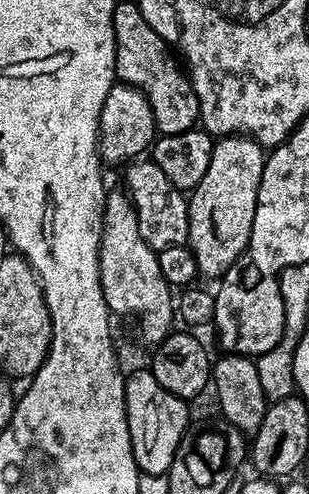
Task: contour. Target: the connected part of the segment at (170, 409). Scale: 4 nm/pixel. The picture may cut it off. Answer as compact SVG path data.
M143 368L136 374L126 375L125 404L127 405L127 419L129 420L129 436L133 444L133 456L140 471L144 475L166 475L173 464L173 456L183 439L189 425L187 419L188 403L175 394L170 394L151 375L150 369Z

